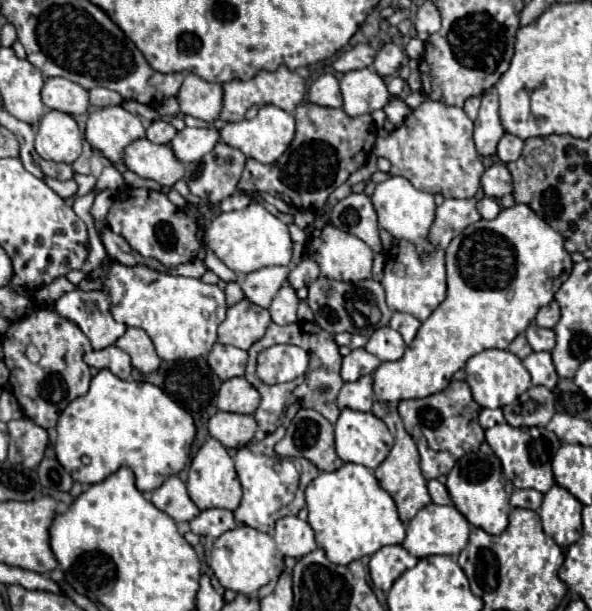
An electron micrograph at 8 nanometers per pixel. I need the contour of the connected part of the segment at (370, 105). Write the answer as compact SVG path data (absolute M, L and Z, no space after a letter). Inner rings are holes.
M353 70L345 72L341 82L341 94L343 94L343 110L349 116L361 116L371 114L373 110L379 110L387 104L389 92L383 82L383 78L371 70Z

